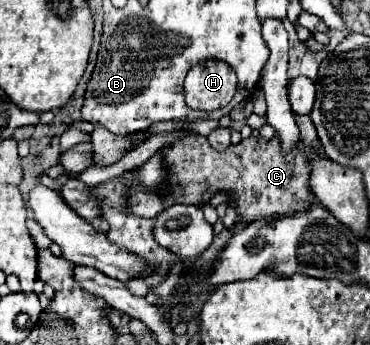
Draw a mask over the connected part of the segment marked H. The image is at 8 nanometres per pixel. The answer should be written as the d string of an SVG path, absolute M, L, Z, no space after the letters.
M207 60L187 72L185 100L191 108L223 108L233 100L235 92L237 74L227 66L227 62Z

